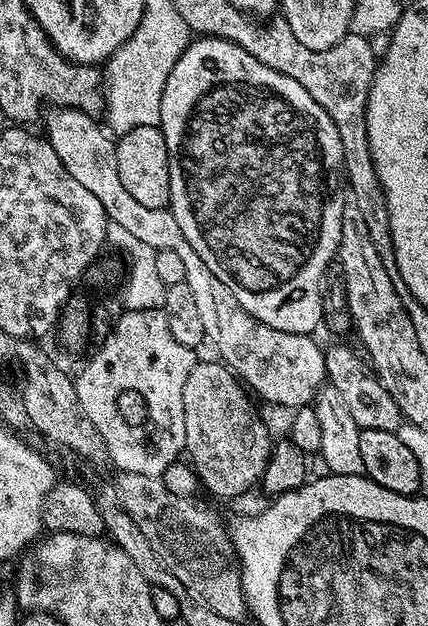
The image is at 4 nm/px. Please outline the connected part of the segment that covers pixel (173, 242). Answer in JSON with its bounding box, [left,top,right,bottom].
[44,107,326,409]

